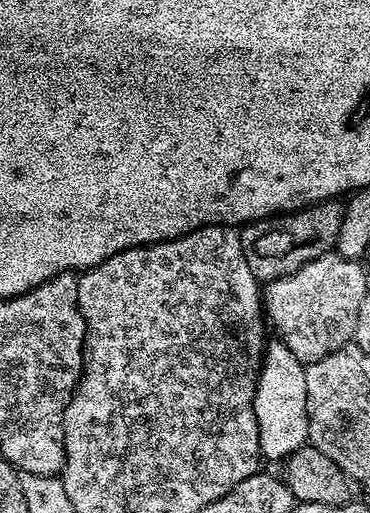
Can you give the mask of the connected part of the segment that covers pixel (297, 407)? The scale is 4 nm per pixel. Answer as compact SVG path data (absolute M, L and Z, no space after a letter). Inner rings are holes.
M280 341L270 342L265 349L265 361L261 376L257 378L255 391L255 419L259 425L259 449L266 460L284 461L295 449L306 446L309 438L307 417L306 364L300 363L291 349Z

